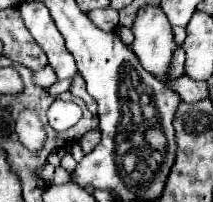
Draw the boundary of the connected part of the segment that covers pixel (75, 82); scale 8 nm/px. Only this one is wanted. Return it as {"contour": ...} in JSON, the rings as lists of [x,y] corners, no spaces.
{"contour":[[[76,72],[74,76],[72,76],[72,86],[70,86],[70,92],[74,94],[74,96],[78,96],[78,98],[82,98],[84,102],[86,102],[86,106],[88,106],[88,110],[92,112],[92,114],[96,114],[98,110],[96,110],[96,102],[94,102],[94,98],[86,92],[86,84],[84,84],[84,78]]]}

